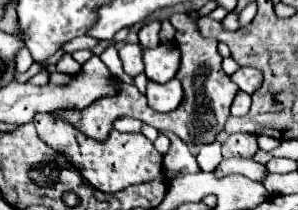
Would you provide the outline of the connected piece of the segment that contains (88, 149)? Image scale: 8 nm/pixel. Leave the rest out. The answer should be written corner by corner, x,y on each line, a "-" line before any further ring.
37,113
33,117
33,125
39,133
39,137
57,153
63,153
71,165
75,165
81,175
99,191
103,193
115,193
129,185
147,183
155,179
161,173
161,161
163,155
157,153
153,143
143,133
119,133
117,129
111,129
109,137
105,141
97,141
81,133
77,127
69,125
65,119
53,117
51,113

